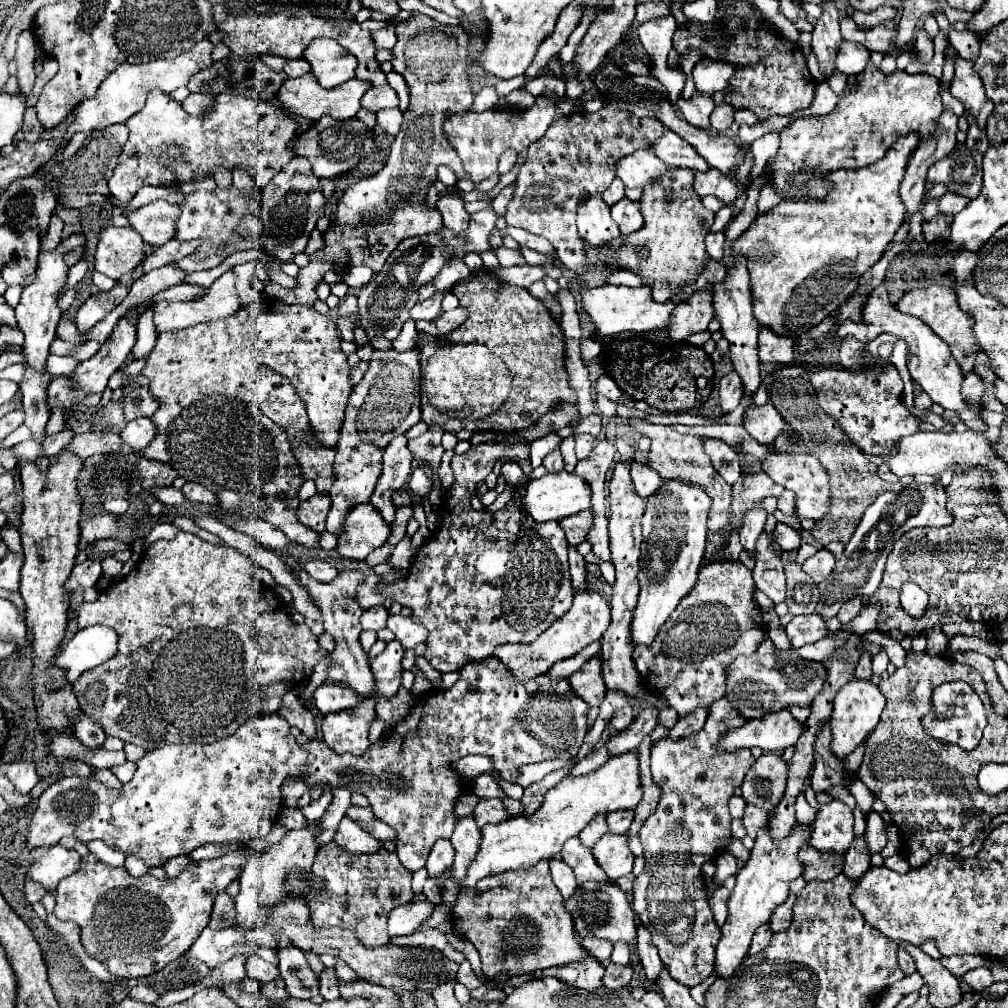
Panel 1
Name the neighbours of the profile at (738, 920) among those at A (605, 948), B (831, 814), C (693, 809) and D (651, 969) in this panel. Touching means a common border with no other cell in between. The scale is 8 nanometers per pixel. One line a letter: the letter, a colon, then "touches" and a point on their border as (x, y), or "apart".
A: apart
B: touches (810, 835)
C: touches (716, 947)
D: apart

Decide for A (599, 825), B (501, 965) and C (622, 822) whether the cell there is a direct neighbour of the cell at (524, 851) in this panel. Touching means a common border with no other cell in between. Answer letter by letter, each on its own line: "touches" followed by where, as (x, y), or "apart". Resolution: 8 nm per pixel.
A: touches (590, 820)
B: touches (501, 873)
C: touches (621, 809)

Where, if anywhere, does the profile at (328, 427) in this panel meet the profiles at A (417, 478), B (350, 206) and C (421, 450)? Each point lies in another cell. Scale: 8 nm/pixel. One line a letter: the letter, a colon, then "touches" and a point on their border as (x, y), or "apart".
A: apart
B: touches (286, 302)
C: apart

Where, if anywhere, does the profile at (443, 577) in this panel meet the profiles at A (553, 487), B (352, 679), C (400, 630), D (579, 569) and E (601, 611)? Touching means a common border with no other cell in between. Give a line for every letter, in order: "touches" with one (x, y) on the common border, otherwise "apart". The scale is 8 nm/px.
A: touches (535, 519)
B: touches (356, 592)
C: touches (423, 626)
D: touches (569, 569)
E: touches (541, 633)

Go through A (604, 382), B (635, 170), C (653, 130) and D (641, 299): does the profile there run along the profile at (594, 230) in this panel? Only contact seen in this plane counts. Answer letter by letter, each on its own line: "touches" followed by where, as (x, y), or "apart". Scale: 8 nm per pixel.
A: apart
B: apart
C: touches (576, 217)
D: apart

